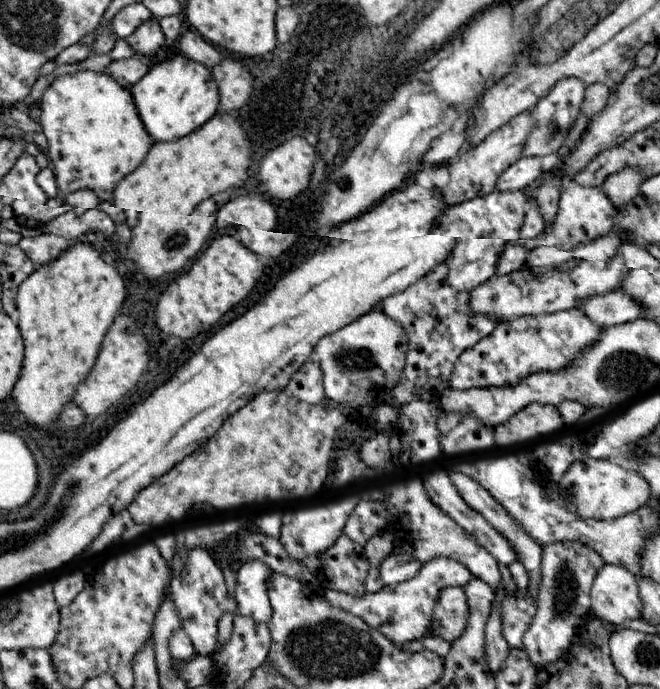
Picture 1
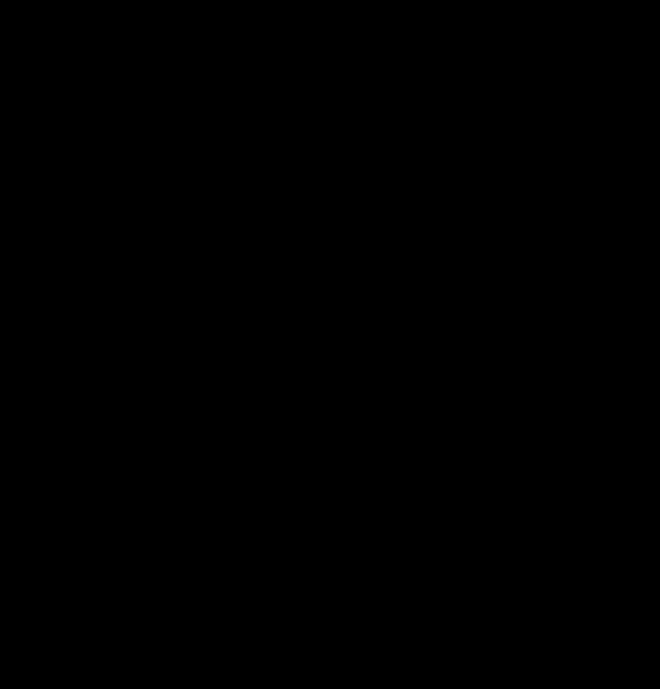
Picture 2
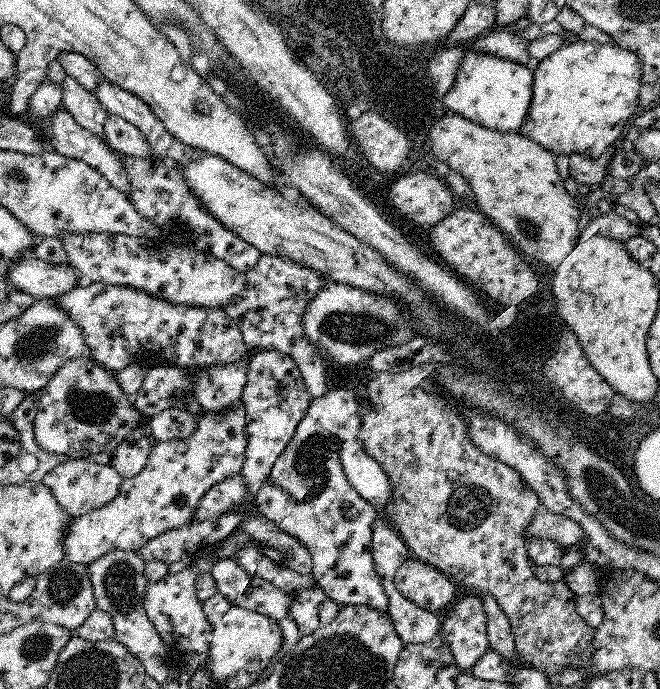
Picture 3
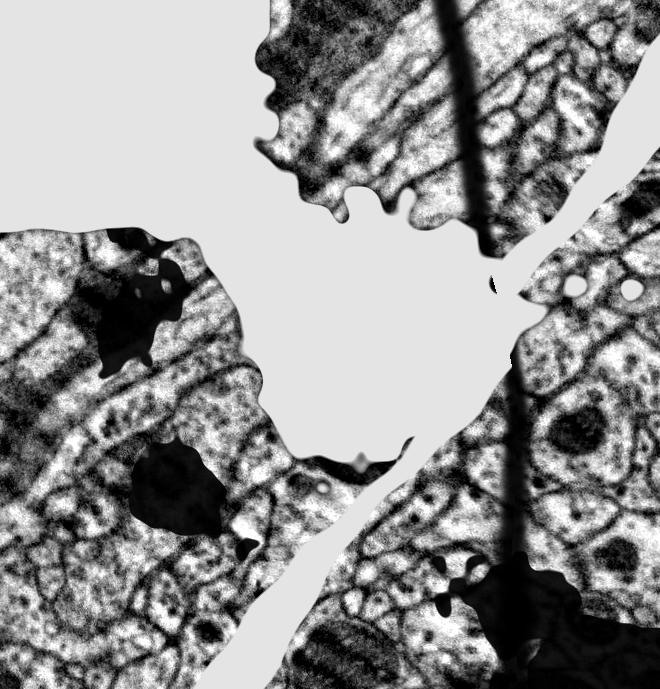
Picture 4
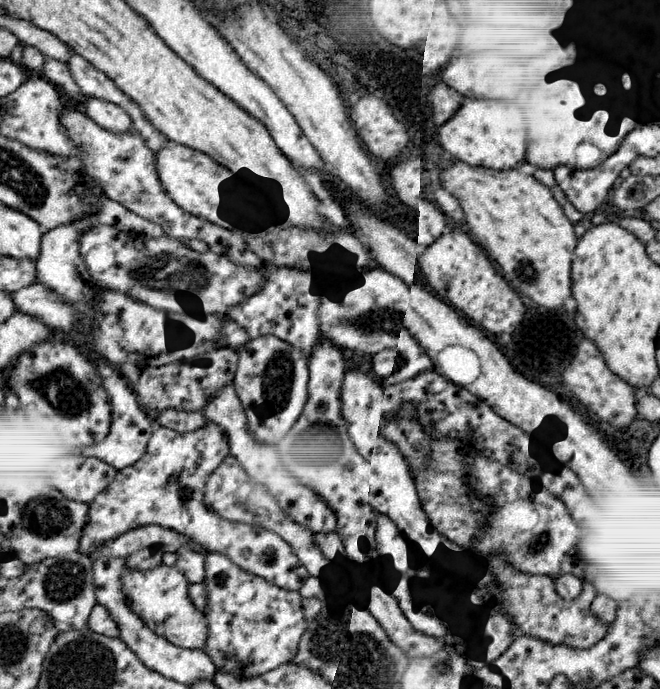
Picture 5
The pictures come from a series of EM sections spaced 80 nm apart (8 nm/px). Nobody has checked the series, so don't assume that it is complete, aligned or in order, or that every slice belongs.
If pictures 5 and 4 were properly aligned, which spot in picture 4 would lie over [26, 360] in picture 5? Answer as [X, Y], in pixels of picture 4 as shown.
[632, 392]

